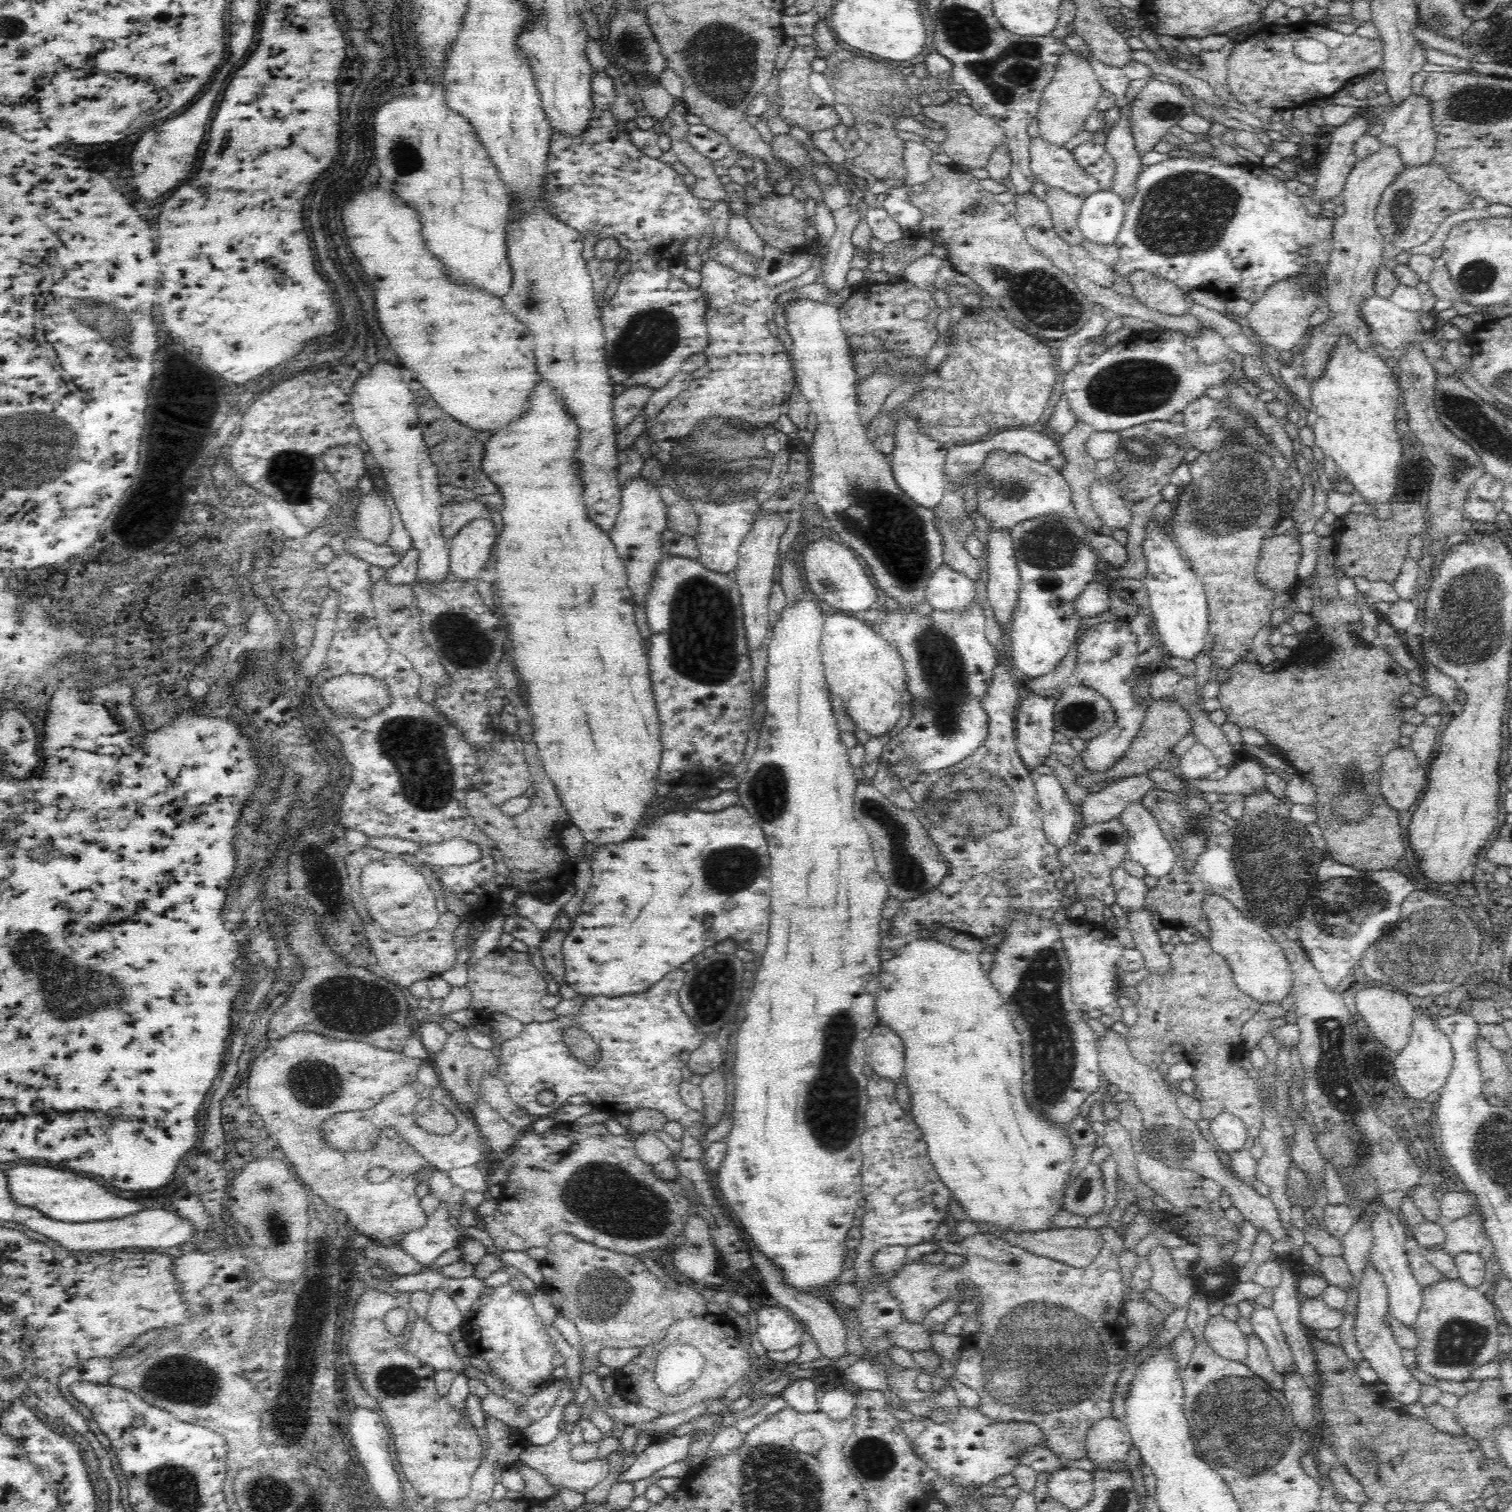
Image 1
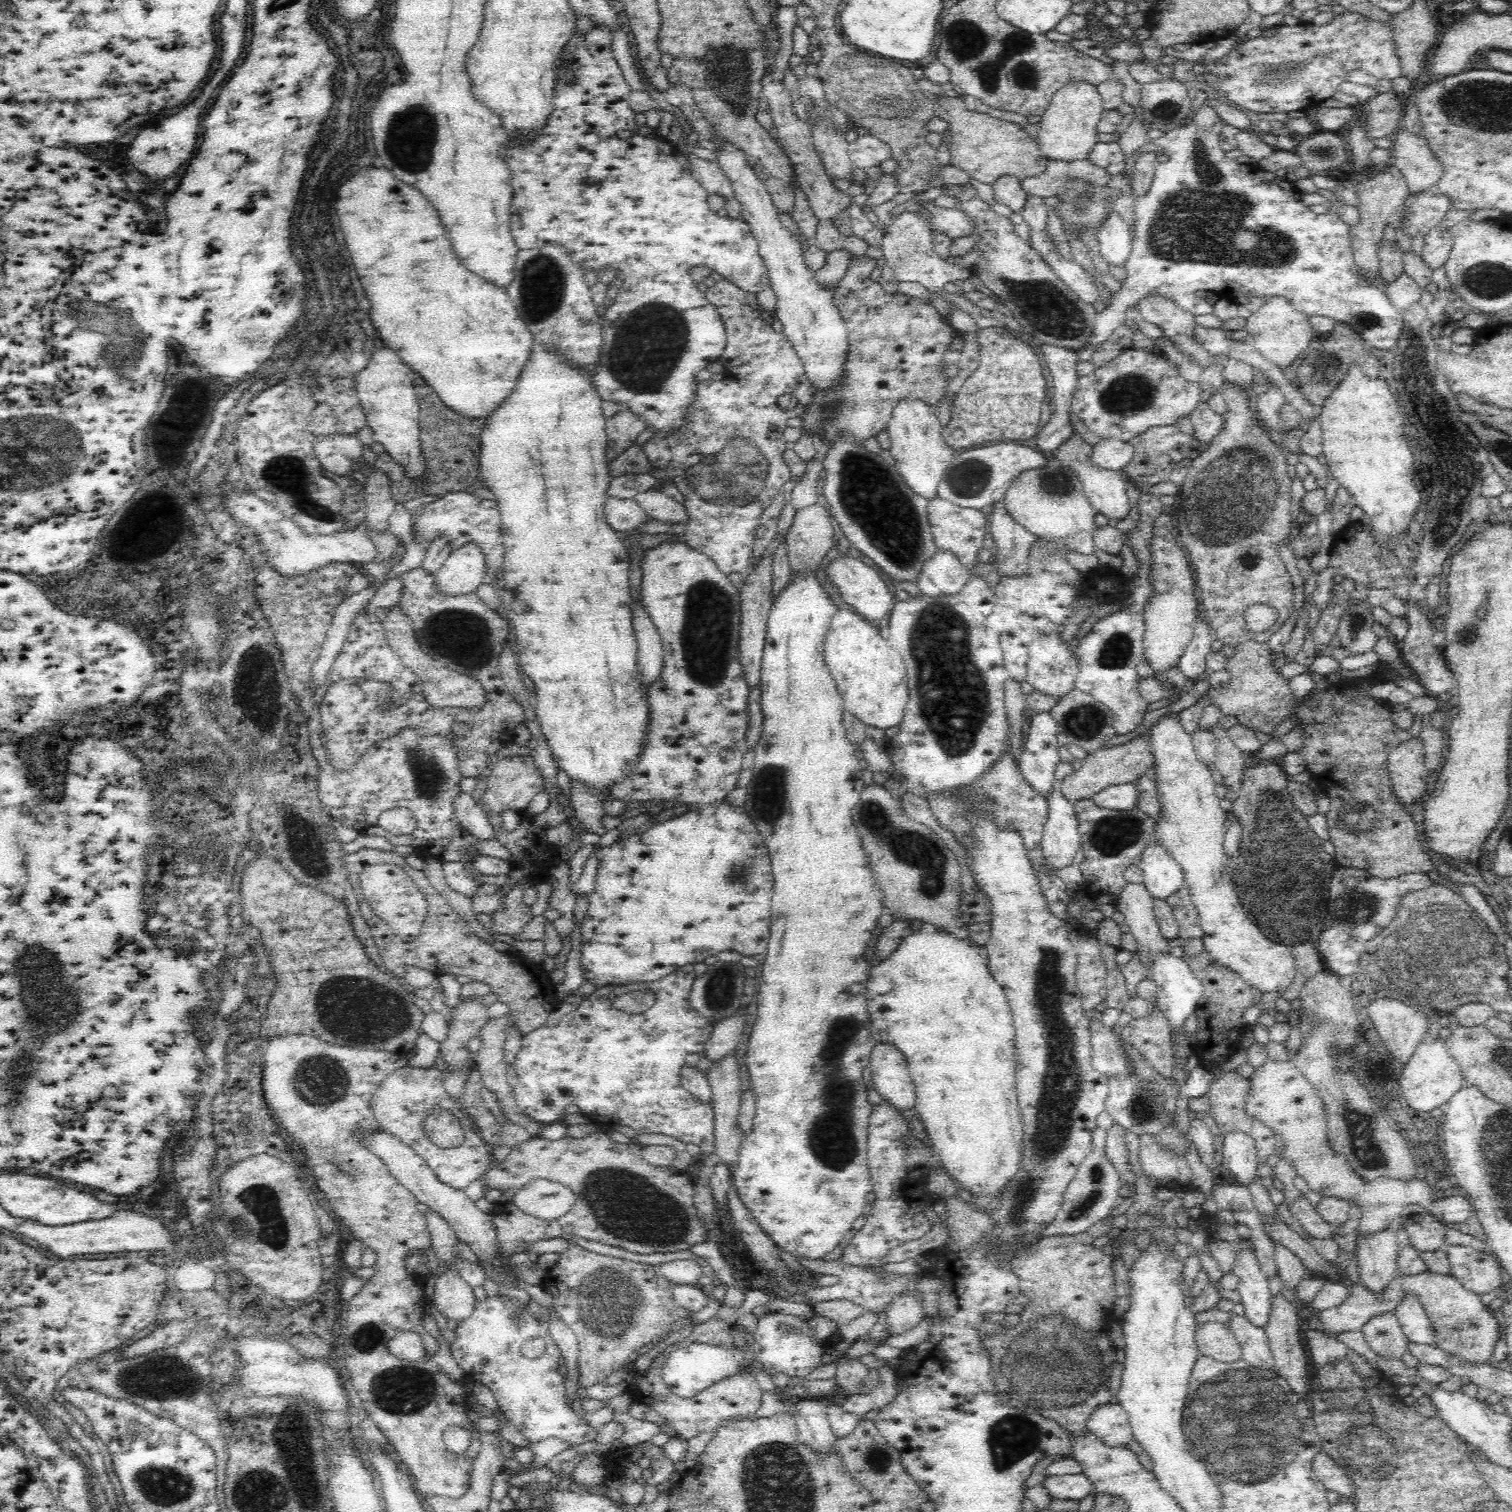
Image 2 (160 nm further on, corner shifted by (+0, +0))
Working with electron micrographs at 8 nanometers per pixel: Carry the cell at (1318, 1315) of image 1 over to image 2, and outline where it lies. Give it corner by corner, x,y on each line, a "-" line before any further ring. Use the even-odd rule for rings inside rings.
1422,1272
1414,1276
1397,1274
1390,1280
1390,1284
1382,1292
1372,1292
1360,1282
1350,1285
1349,1295
1340,1306
1315,1313
1324,1324
1323,1330
1336,1332
1360,1331
1372,1318
1388,1313
1394,1313
1399,1304
1410,1295
1418,1299
1424,1306
1432,1324
1436,1324
1436,1339
1439,1347
1455,1356
1458,1360
1467,1360
1472,1364
1484,1364
1491,1356
1496,1342
1498,1342
1500,1328
1493,1311
1482,1305
1480,1295
1470,1292
1452,1275
1439,1275

